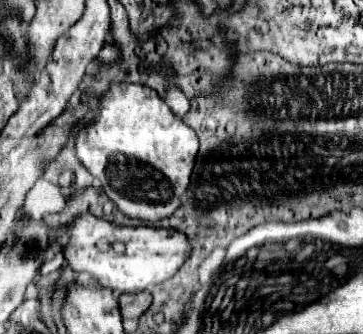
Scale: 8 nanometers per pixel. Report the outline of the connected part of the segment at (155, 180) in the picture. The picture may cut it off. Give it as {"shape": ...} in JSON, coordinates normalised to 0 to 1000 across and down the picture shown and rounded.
{"shape":[[[386,249],[309,254],[309,266],[275,302],[275,344],[209,404],[209,464],[231,488],[231,500],[270,536],[287,578],[353,650],[413,668],[463,656],[501,614],[501,584],[523,554],[545,440],[551,428],[534,386],[523,386],[496,350],[485,350],[424,266]]]}

